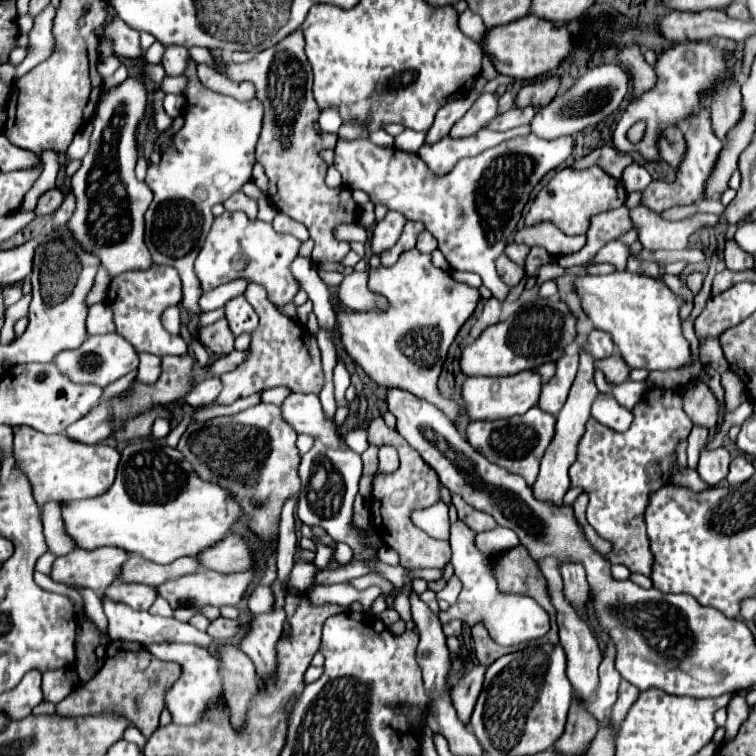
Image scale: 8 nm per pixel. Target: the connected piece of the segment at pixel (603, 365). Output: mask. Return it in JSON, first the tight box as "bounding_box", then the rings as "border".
{"bounding_box":[599,353,631,385],"border":[[[613,353],[611,357],[607,359],[601,359],[599,363],[599,369],[605,373],[605,379],[611,383],[611,385],[621,385],[629,379],[629,373],[631,369],[627,367],[625,359],[619,355],[619,353]]]}

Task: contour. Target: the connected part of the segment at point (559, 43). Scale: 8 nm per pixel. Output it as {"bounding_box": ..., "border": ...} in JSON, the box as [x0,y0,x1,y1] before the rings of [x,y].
{"bounding_box":[483,15,573,81],"border":[[[527,15],[515,23],[509,23],[507,27],[495,27],[495,31],[487,31],[483,49],[493,57],[497,73],[509,75],[517,81],[533,81],[545,73],[555,71],[567,57],[571,57],[573,39],[567,27],[549,27],[549,21]]]}

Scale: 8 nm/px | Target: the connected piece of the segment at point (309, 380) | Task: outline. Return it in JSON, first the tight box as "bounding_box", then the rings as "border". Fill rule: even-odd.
{"bounding_box":[217,285,323,405],"border":[[[249,285],[245,291],[247,301],[259,315],[259,327],[251,335],[249,359],[237,367],[235,371],[223,373],[221,383],[223,391],[217,397],[219,405],[231,405],[239,397],[249,397],[261,389],[271,389],[277,385],[285,385],[295,393],[317,393],[323,387],[323,369],[321,369],[321,353],[317,341],[307,333],[305,327],[299,327],[289,315],[281,313],[269,299],[263,287]]]}

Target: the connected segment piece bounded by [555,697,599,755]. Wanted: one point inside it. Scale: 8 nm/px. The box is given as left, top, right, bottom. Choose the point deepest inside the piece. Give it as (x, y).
(581, 727)

